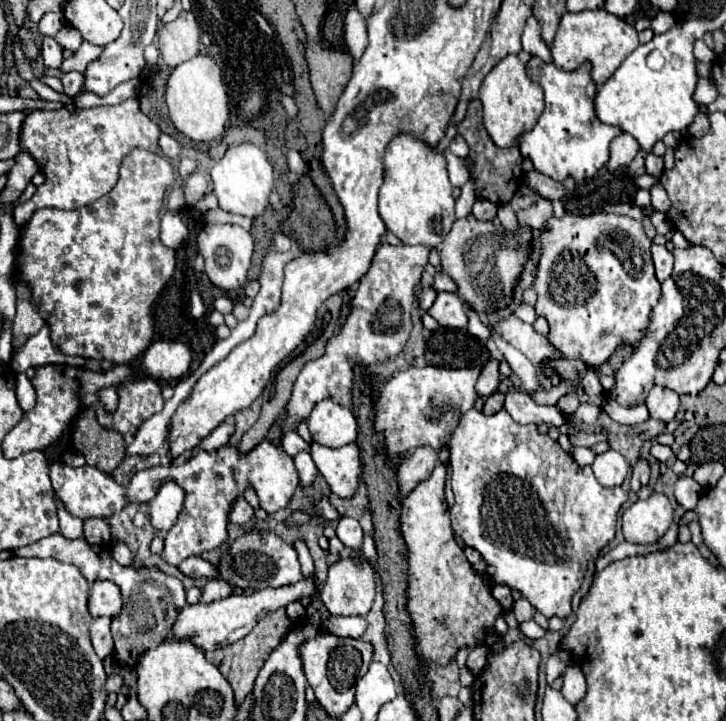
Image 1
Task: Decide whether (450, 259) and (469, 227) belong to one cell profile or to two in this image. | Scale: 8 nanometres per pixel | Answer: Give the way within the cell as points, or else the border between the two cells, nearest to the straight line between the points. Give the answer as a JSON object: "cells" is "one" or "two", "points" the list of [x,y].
{"cells":"one","points":[[459,243]]}

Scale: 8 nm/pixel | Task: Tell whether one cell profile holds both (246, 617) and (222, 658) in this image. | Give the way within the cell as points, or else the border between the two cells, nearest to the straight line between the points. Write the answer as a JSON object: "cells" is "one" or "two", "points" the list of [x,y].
{"cells":"two","points":[[207,653],[236,643],[239,639],[243,639],[245,635],[248,635],[265,615],[274,613],[280,608],[286,608]]}

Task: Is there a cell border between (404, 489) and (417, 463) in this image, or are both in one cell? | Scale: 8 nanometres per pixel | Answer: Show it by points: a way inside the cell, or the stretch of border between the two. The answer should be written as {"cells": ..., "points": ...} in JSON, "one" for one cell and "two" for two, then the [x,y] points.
{"cells":"one","points":[[407,475]]}

